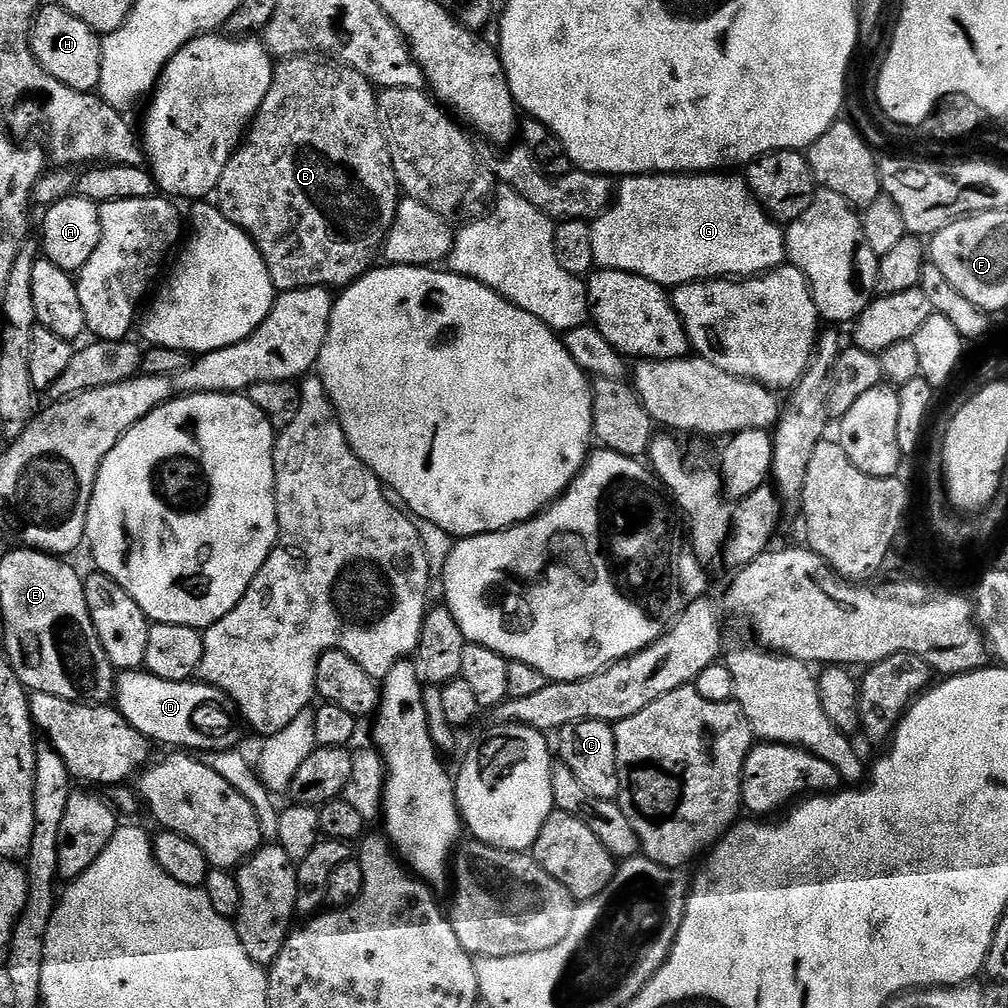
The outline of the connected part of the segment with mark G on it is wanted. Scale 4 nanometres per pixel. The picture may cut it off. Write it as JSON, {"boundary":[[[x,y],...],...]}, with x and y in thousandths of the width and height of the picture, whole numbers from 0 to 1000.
{"boundary":[[[644,173],[641,175],[618,176],[609,190],[610,200],[604,202],[585,222],[590,261],[596,267],[608,266],[614,270],[624,270],[656,284],[689,282],[692,278],[709,278],[711,276],[741,276],[753,274],[759,270],[765,270],[767,266],[775,265],[780,258],[779,227],[771,222],[759,210],[757,204],[750,199],[745,187],[742,185],[741,178],[737,174],[722,174],[726,173]]]}

